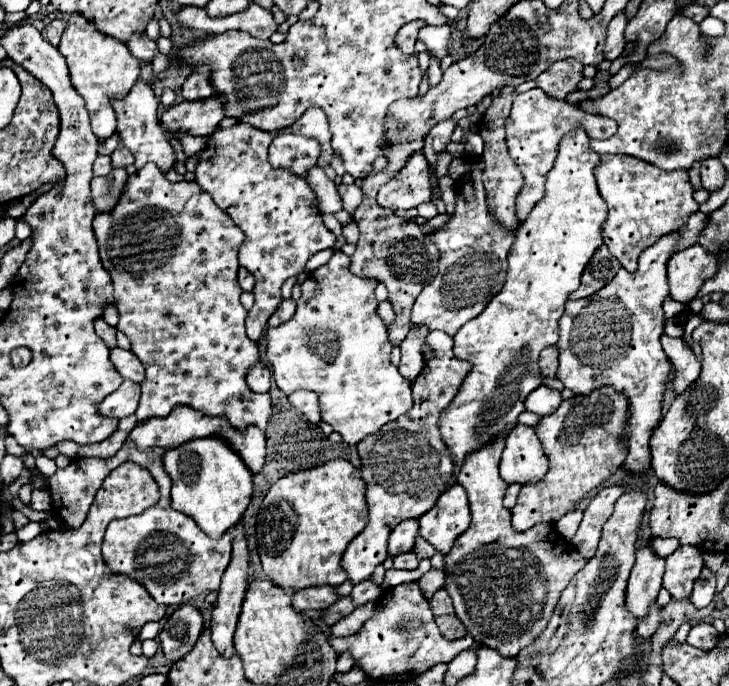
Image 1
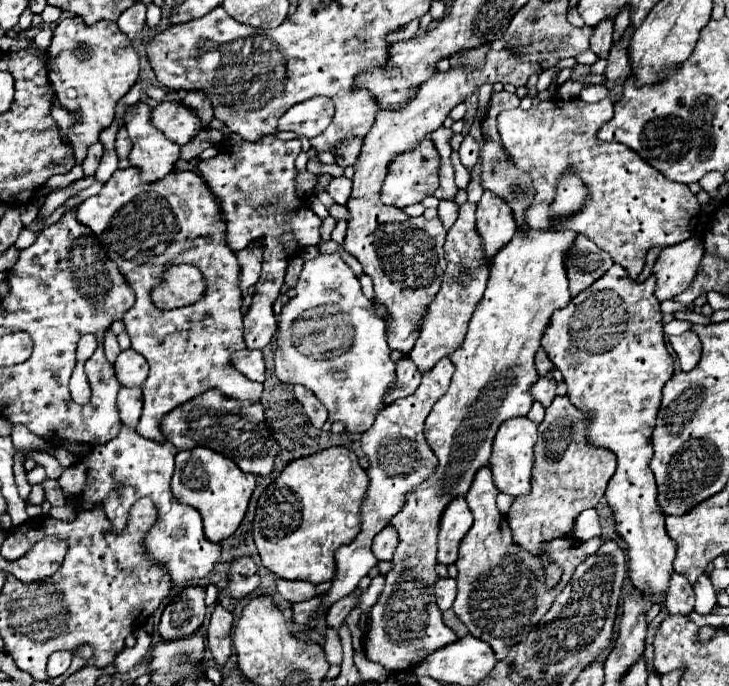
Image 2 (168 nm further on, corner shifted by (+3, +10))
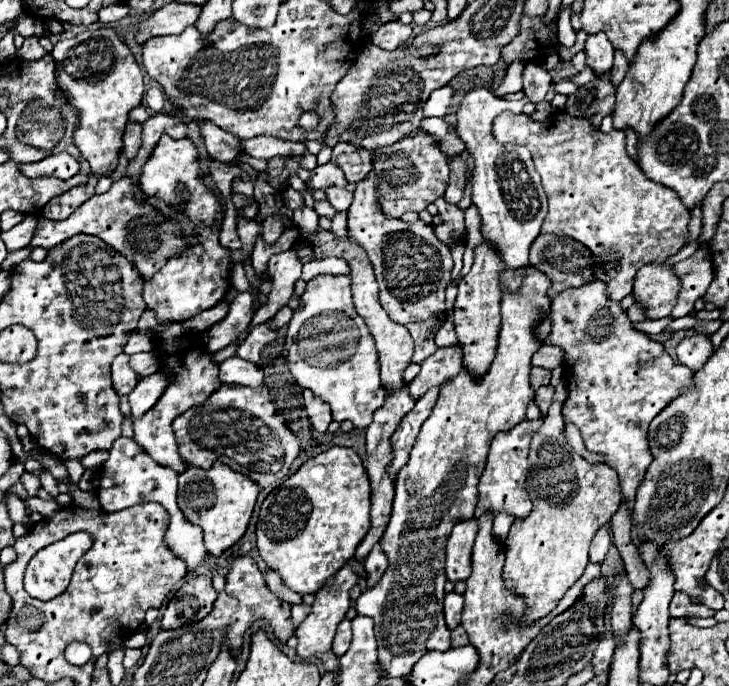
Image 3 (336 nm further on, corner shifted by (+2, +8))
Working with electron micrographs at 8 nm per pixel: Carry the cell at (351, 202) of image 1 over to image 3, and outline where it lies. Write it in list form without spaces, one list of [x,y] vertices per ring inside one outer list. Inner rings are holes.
[[[328,188],[326,190],[328,202],[340,212],[340,210],[348,210],[348,206],[352,204],[352,192],[346,188]]]

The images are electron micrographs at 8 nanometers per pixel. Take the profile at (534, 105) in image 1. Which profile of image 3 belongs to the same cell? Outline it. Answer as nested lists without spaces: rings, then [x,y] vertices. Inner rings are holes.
[[[556,110],[548,120],[536,122],[528,114],[502,112],[496,118],[494,128],[496,140],[500,144],[518,144],[530,150],[536,172],[542,178],[542,186],[548,196],[548,214],[542,224],[542,234],[564,234],[570,236],[594,252],[596,258],[596,278],[606,280],[610,288],[610,298],[622,300],[634,288],[636,272],[648,262],[664,262],[674,256],[690,240],[688,224],[690,210],[682,204],[678,194],[672,188],[646,178],[638,162],[632,160],[626,152],[626,134],[624,130],[612,130],[610,134],[592,128],[592,122],[586,118],[570,116],[566,110]]]

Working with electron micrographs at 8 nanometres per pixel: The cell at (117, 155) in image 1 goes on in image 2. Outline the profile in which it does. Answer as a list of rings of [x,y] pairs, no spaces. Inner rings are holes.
[[[121,126],[121,128],[119,128],[119,132],[117,132],[115,148],[117,148],[117,156],[119,156],[119,158],[127,158],[127,156],[129,156],[129,152],[131,152],[131,148],[133,148],[133,142],[129,140],[129,134],[127,134],[125,126]]]

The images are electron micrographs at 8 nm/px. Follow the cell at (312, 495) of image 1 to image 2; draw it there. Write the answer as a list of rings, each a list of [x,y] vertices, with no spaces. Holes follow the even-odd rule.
[[[331,446],[289,462],[257,504],[253,538],[263,566],[285,580],[329,582],[335,576],[335,550],[361,532],[359,508],[367,488],[367,472],[345,446]]]

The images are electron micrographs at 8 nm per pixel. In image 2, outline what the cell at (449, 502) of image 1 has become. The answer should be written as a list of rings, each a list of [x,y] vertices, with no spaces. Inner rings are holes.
[[[455,498],[447,510],[441,516],[439,522],[439,552],[437,552],[437,560],[439,564],[455,564],[457,562],[457,554],[459,554],[459,544],[461,538],[465,538],[465,534],[469,532],[473,524],[473,514],[465,502],[465,498]]]

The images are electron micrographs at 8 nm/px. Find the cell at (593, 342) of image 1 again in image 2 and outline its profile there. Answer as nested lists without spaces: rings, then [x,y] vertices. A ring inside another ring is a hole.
[[[615,264],[595,284],[577,294],[565,308],[557,310],[541,338],[541,348],[563,374],[569,400],[573,406],[587,412],[587,418],[591,420],[585,436],[587,442],[595,448],[607,448],[617,456],[617,472],[607,486],[605,498],[613,510],[617,534],[627,544],[629,580],[635,588],[643,590],[653,604],[665,602],[675,558],[675,542],[665,532],[665,518],[657,506],[657,486],[649,468],[653,458],[651,432],[661,404],[661,390],[675,370],[673,356],[663,342],[661,318],[659,300],[655,298],[655,276],[637,284],[621,266]]]

